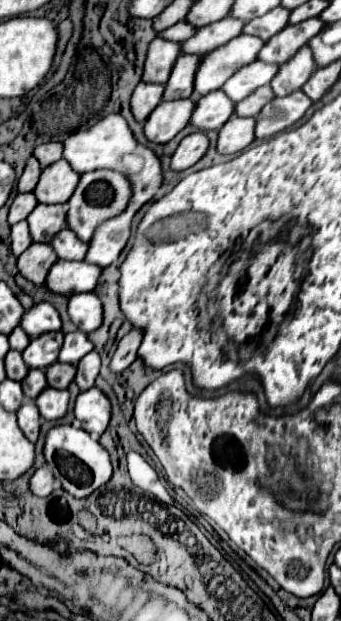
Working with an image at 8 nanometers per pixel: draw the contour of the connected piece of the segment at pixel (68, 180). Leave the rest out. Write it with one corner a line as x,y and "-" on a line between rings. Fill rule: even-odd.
58,160
42,170
34,194
42,204
62,204
72,196
78,180
80,174
66,160

